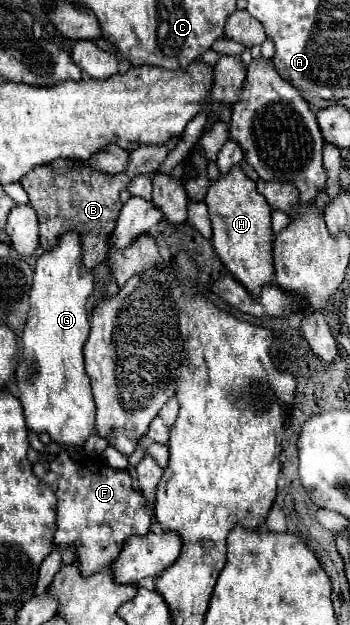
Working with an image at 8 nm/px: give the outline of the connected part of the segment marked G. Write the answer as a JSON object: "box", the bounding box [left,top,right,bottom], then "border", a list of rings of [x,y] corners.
{"box":[16,231,96,447],"border":[[[70,231],[52,247],[38,257],[34,267],[34,283],[30,289],[30,311],[22,331],[22,355],[16,369],[16,387],[18,399],[24,407],[24,417],[28,429],[42,433],[46,431],[54,441],[64,447],[80,447],[94,433],[94,413],[96,405],[92,403],[92,391],[88,383],[88,375],[84,371],[84,343],[90,335],[90,319],[88,319],[88,301],[94,293],[94,275],[84,267],[80,235]]]}

